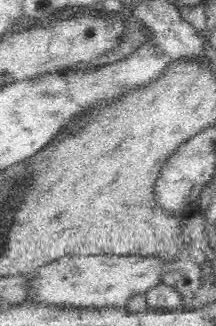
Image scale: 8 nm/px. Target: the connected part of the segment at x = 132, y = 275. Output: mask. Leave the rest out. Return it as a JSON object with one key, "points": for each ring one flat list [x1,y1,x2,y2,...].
{"points":[[64,256,58,260,52,260,50,264,42,266,36,276,30,280,30,294,28,298,32,302,52,302,56,306,64,306,64,308,104,308,113,307,115,310,122,308,128,304,128,300,140,292,148,292,161,282,161,272,164,261,156,257,140,257,140,256]]}

